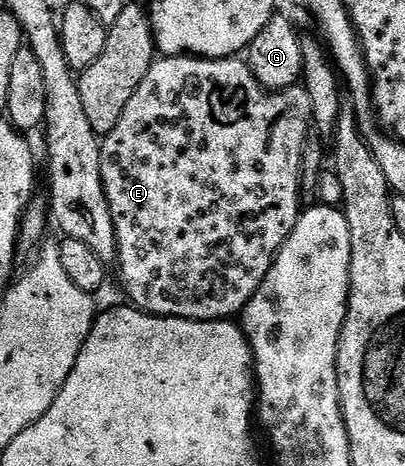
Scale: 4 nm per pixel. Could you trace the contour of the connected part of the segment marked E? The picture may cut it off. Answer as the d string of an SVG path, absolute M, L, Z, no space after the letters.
M163 56L156 59L151 65L149 74L145 74L145 78L141 78L141 86L137 86L137 90L133 90L133 98L129 98L129 106L125 106L125 112L121 114L121 120L117 122L117 126L113 126L113 130L108 136L102 137L99 146L99 161L101 162L101 182L103 189L107 195L109 202L109 210L113 218L113 230L115 231L115 250L117 253L117 269L123 275L123 280L128 284L127 296L132 305L138 308L140 312L149 312L152 316L176 316L177 318L185 318L186 320L226 320L235 318L242 313L244 306L253 298L253 294L261 286L261 282L265 278L265 274L271 269L271 264L275 260L276 254L281 250L281 246L289 238L289 234L297 226L301 215L301 207L299 208L299 196L301 197L301 188L297 183L296 177L302 173L305 165L303 163L303 144L307 141L309 135L309 105L307 102L307 91L302 86L293 88L284 88L281 92L269 92L261 87L257 82L257 78L253 74L253 70L248 66L246 59L227 56L224 60L209 60L198 56Z

